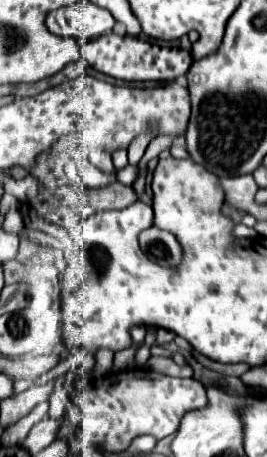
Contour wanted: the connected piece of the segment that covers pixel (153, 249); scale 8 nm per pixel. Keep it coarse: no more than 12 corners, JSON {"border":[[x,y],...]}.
{"border":[[140,232],[144,254],[160,266],[178,266],[182,250],[170,232]]}

